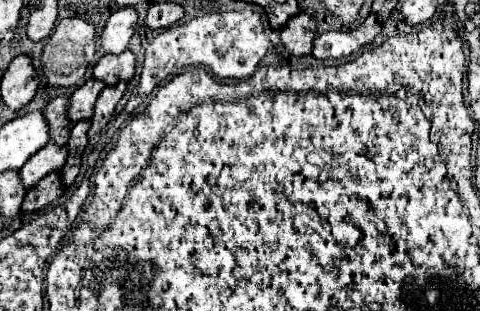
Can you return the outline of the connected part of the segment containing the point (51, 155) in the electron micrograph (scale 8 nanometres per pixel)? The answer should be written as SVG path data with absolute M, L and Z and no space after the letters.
M49 140L45 144L45 148L41 148L41 152L37 152L37 156L33 156L33 160L29 160L29 164L25 164L21 168L23 184L27 184L27 188L31 188L49 172L61 170L67 154L69 154L67 146L59 146L53 140Z

